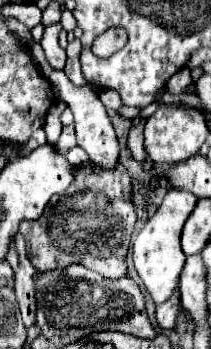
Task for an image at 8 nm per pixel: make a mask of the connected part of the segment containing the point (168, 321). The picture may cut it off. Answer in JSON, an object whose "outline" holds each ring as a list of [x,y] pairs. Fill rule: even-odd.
{"outline":[[[174,290],[172,296],[166,302],[162,302],[162,306],[158,306],[158,310],[156,310],[158,324],[162,328],[174,328],[178,316],[180,316],[180,310],[182,310],[180,296],[178,296],[178,290]]]}

